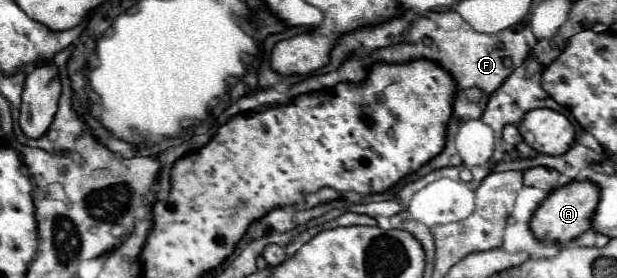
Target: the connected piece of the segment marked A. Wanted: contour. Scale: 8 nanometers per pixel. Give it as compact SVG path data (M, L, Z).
M572 181L566 187L554 189L530 219L530 231L538 241L568 243L592 227L592 215L598 203L598 187L590 181Z

